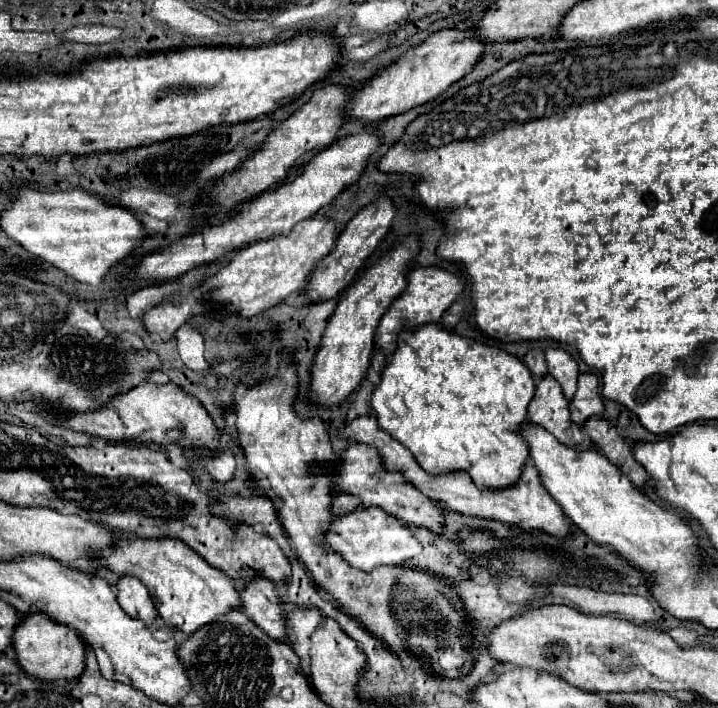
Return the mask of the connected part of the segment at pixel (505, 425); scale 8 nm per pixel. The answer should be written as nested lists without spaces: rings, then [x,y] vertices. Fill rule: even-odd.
[[[427,323],[399,333],[397,349],[393,355],[387,355],[387,363],[381,369],[381,381],[373,389],[371,407],[377,413],[379,429],[405,445],[427,473],[467,471],[481,489],[497,489],[513,485],[529,457],[525,441],[513,431],[527,421],[527,405],[533,399],[533,391],[535,381],[517,357],[471,337],[461,337],[441,323]]]

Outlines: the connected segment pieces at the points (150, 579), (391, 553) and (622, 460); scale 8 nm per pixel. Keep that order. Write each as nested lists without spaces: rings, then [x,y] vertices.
[[[123,539],[117,549],[101,553],[101,565],[117,575],[137,577],[147,587],[161,619],[173,623],[187,635],[201,625],[215,621],[227,609],[239,607],[237,587],[231,577],[211,567],[179,539]]]
[[[359,507],[353,513],[335,517],[329,523],[329,529],[325,531],[325,541],[331,545],[331,549],[335,549],[345,559],[345,563],[367,573],[381,565],[401,565],[417,557],[423,549],[421,543],[409,533],[405,525],[399,523],[397,517],[377,507],[371,507],[371,509]]]
[[[591,417],[581,425],[581,431],[589,435],[589,439],[595,443],[595,449],[605,455],[613,465],[617,465],[629,479],[637,485],[643,487],[643,483],[649,479],[641,463],[635,461],[631,453],[631,445],[615,431],[613,425],[609,425],[605,419]]]

